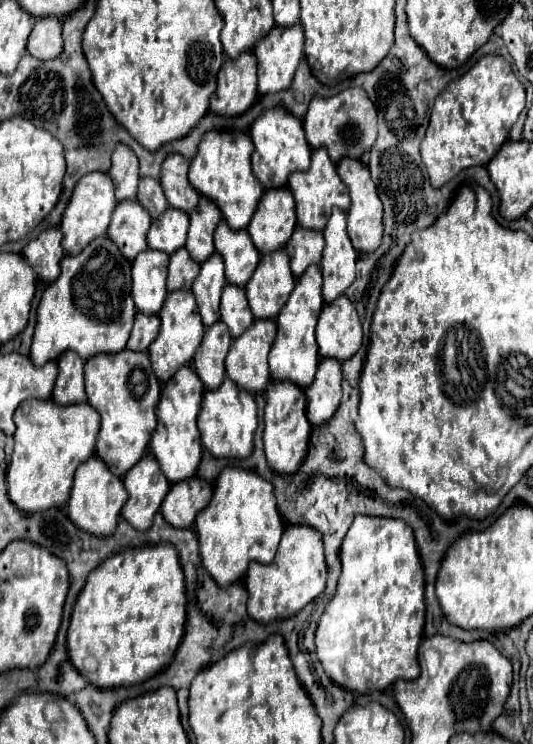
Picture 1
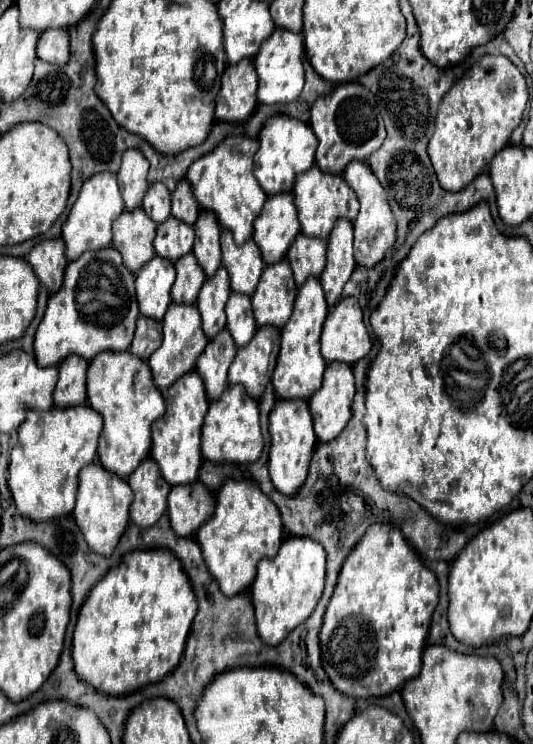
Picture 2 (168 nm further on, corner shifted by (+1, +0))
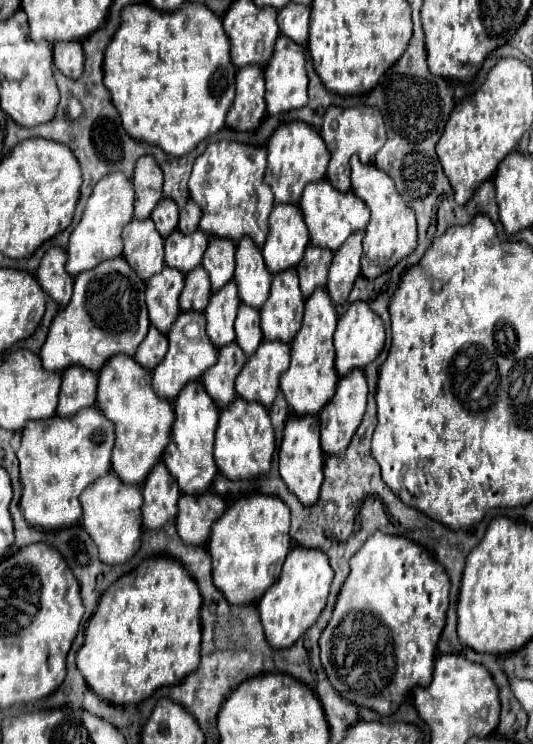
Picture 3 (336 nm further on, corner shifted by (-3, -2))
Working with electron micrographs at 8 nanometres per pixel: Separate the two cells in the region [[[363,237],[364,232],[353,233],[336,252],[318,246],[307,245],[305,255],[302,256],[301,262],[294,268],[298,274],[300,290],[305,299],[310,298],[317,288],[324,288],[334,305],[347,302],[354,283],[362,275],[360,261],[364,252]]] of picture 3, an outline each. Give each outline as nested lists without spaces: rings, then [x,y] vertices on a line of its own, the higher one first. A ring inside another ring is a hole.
[[[355,232],[334,252],[326,292],[334,305],[344,304],[361,273],[364,232]]]
[[[307,245],[305,255],[294,268],[305,299],[310,298],[317,288],[326,289],[328,272],[333,258],[334,252],[318,246]]]

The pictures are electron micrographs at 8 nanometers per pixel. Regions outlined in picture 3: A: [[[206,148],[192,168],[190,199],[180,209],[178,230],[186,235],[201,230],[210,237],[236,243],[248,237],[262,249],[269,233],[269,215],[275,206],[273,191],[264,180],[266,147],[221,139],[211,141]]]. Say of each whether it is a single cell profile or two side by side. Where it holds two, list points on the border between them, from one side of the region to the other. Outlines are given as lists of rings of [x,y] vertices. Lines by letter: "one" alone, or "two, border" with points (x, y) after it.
A: two, border (189, 199), (200, 209), (198, 229)

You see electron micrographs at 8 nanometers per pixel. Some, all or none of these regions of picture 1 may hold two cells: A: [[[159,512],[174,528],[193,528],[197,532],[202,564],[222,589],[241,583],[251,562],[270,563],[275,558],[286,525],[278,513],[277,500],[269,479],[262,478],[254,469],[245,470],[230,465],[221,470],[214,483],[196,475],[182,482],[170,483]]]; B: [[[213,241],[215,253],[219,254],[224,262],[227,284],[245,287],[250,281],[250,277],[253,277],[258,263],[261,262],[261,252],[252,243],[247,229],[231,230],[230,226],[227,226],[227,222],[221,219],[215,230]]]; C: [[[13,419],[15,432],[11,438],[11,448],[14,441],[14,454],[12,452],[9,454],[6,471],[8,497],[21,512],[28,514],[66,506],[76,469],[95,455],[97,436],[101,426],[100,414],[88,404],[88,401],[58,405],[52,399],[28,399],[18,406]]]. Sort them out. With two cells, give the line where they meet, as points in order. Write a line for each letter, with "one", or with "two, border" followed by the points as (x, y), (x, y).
A: two, border (213, 483), (209, 502), (196, 515), (193, 527)
B: one
C: one

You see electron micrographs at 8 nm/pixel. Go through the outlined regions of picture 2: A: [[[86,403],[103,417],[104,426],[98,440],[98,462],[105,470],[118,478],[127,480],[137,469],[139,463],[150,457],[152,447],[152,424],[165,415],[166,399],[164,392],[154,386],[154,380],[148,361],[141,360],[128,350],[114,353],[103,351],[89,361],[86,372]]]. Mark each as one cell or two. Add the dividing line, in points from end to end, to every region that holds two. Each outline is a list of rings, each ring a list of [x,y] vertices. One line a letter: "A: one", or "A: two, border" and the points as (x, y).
A: one

